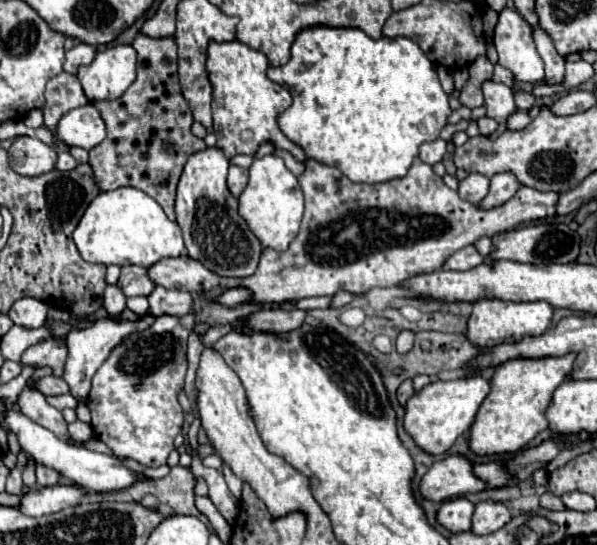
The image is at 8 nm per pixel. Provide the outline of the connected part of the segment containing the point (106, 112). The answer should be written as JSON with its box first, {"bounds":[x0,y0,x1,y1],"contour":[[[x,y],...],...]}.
{"bounds":[90,35,206,219],"contour":[[[138,35],[132,43],[132,47],[138,53],[138,75],[136,81],[126,89],[126,93],[120,99],[106,101],[106,103],[94,103],[106,123],[106,139],[96,145],[90,151],[90,167],[94,171],[94,181],[100,187],[100,191],[112,191],[118,187],[136,187],[144,193],[148,193],[166,213],[166,217],[174,219],[174,195],[176,185],[180,179],[180,173],[188,161],[190,155],[204,151],[206,143],[192,135],[192,113],[182,97],[178,73],[176,73],[176,41],[172,37],[166,39],[150,39],[146,35]]]}

